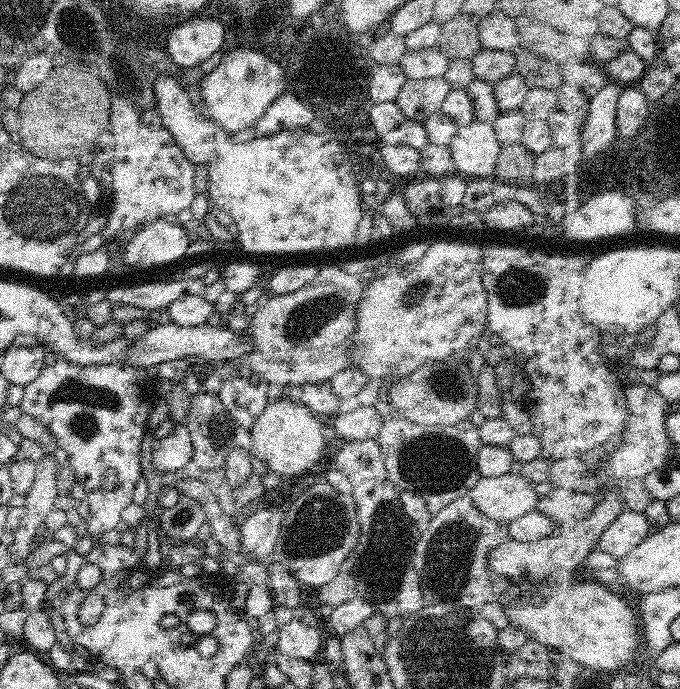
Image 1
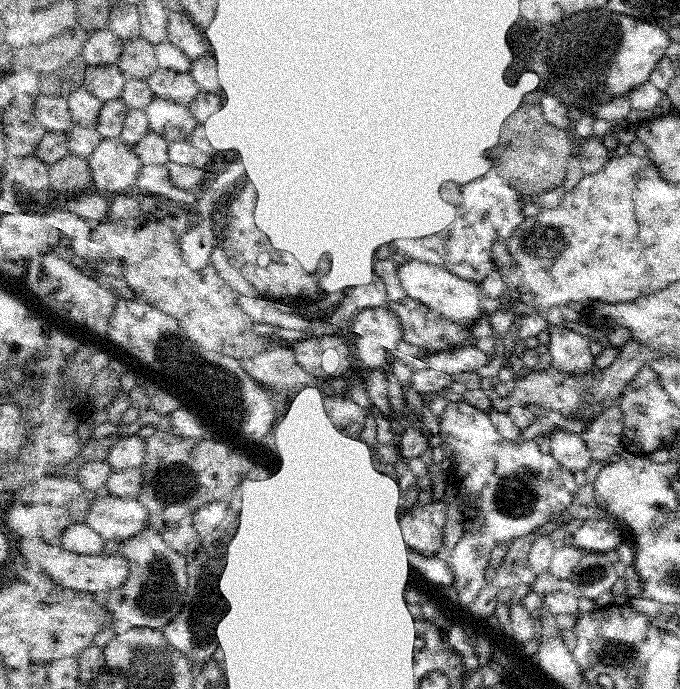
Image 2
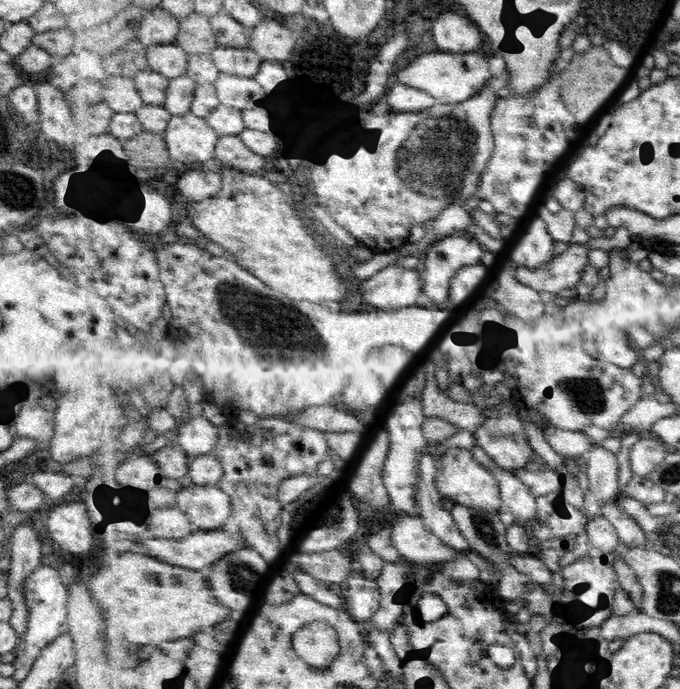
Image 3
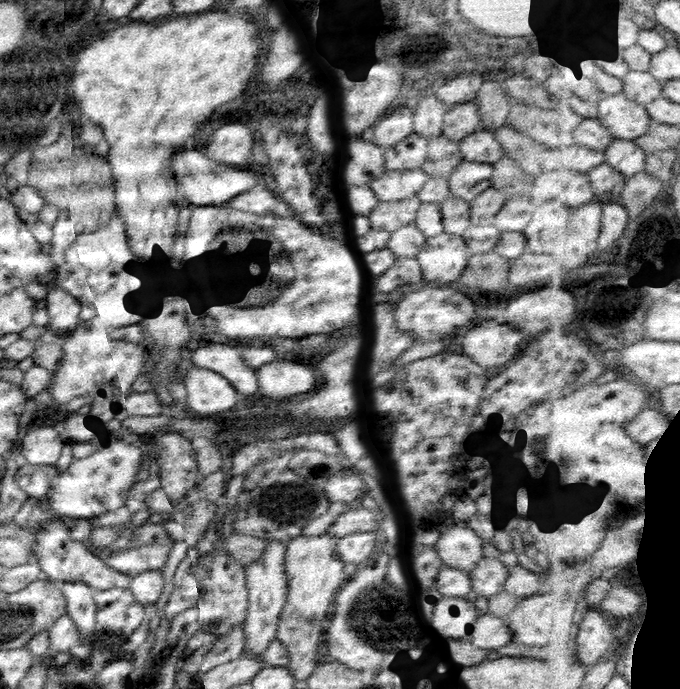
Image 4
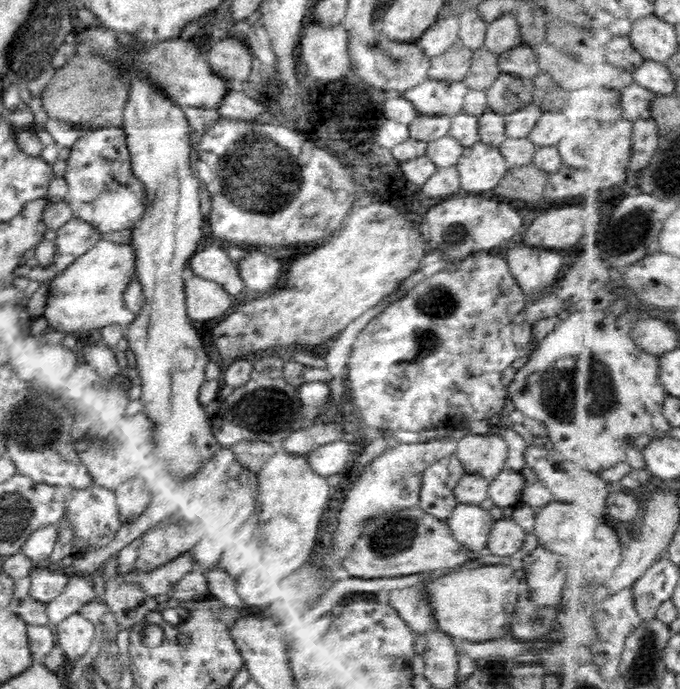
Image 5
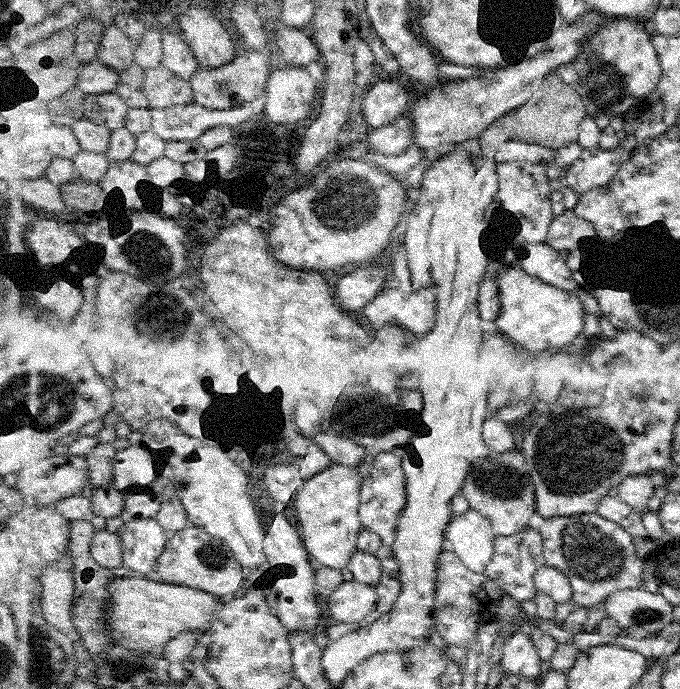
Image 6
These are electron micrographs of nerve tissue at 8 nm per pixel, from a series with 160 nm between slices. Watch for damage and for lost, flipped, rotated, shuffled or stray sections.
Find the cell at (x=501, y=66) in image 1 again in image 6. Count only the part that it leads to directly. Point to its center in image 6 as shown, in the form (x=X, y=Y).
(x=109, y=108)

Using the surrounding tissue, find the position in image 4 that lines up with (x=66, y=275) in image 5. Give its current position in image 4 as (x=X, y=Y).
(x=54, y=358)

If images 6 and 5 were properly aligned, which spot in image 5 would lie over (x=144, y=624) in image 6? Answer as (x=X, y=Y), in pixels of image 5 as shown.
(x=453, y=611)

